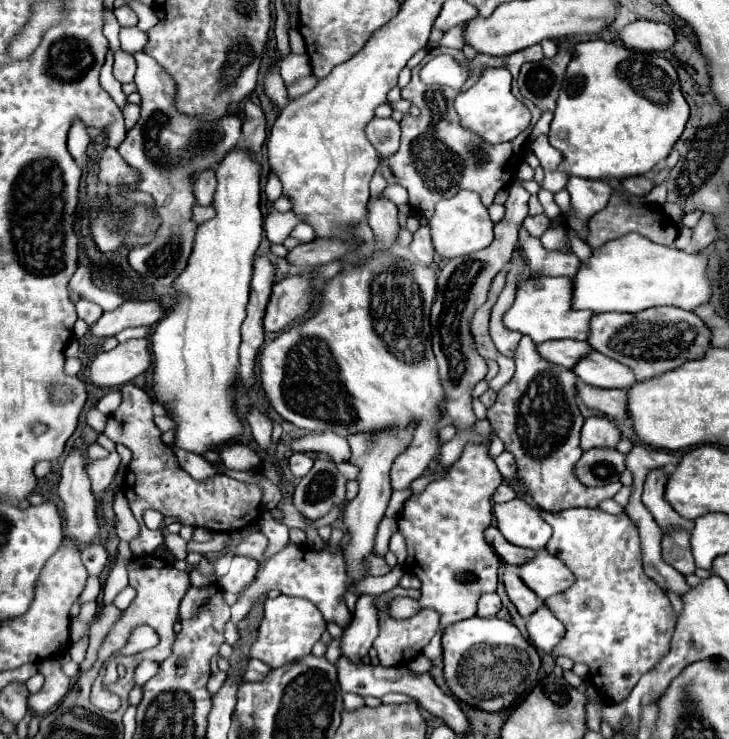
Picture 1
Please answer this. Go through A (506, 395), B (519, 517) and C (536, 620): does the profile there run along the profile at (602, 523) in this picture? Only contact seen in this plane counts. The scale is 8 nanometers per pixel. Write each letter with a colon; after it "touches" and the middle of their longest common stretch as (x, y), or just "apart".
A: touches (560, 510)
B: touches (540, 517)
C: touches (559, 620)

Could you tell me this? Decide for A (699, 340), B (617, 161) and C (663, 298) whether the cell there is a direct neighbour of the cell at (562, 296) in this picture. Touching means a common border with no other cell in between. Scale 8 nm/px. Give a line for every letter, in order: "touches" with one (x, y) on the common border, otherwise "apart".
A: touches (589, 327)
B: apart
C: touches (580, 308)

